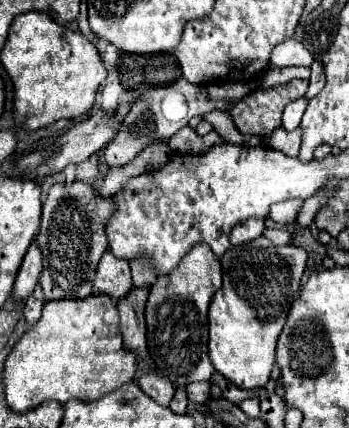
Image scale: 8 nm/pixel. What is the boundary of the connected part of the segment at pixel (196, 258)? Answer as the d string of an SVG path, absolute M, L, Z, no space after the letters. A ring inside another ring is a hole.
M197 244L197 248L193 248L177 268L167 276L159 276L151 286L145 308L149 352L155 368L177 388L199 380L207 382L213 374L213 366L207 356L207 310L219 288L221 264L217 256L211 256L211 248L207 248L207 244Z

